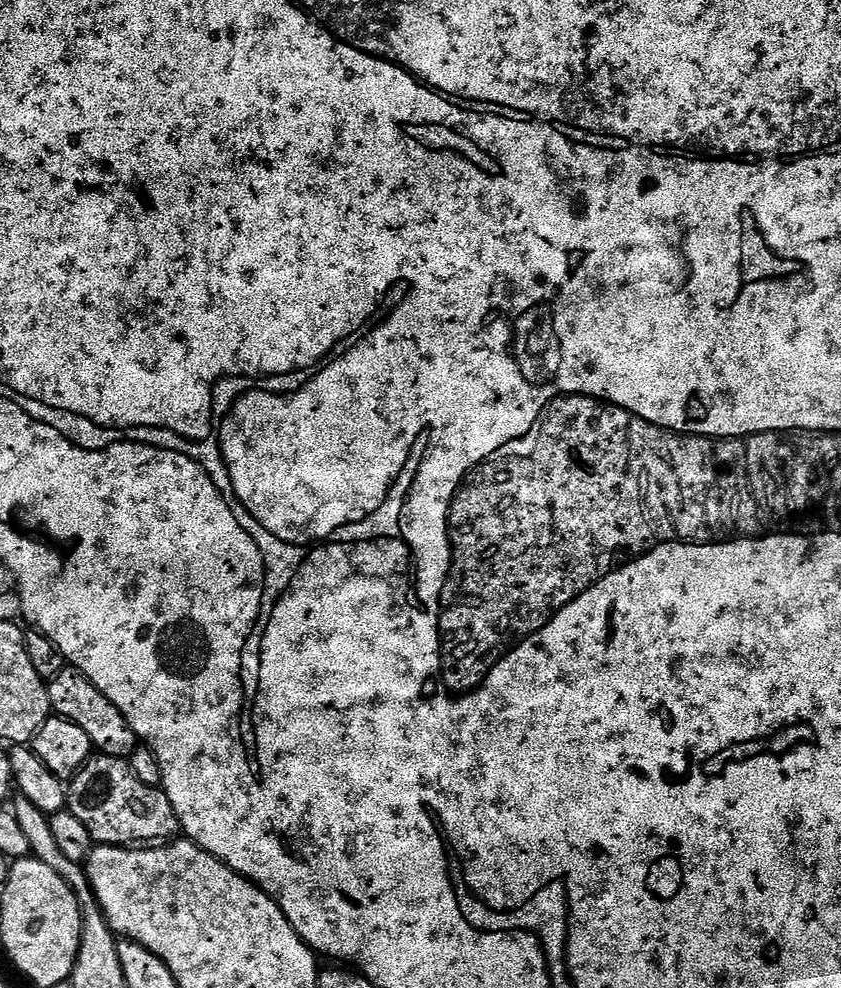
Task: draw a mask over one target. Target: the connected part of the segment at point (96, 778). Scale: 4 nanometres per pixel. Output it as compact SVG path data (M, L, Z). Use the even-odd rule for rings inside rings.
M96 754L89 758L67 785L66 808L74 814L74 818L78 818L78 822L82 822L82 826L86 826L86 830L90 830L97 845L148 846L153 842L167 841L180 832L180 819L174 814L174 806L170 806L170 798L164 793L163 787L145 786L134 774L131 763L118 756Z

